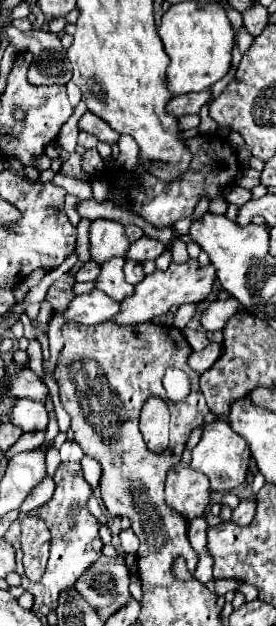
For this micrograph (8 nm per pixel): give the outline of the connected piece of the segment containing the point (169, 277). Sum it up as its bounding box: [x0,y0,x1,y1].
[113,259,215,329]

